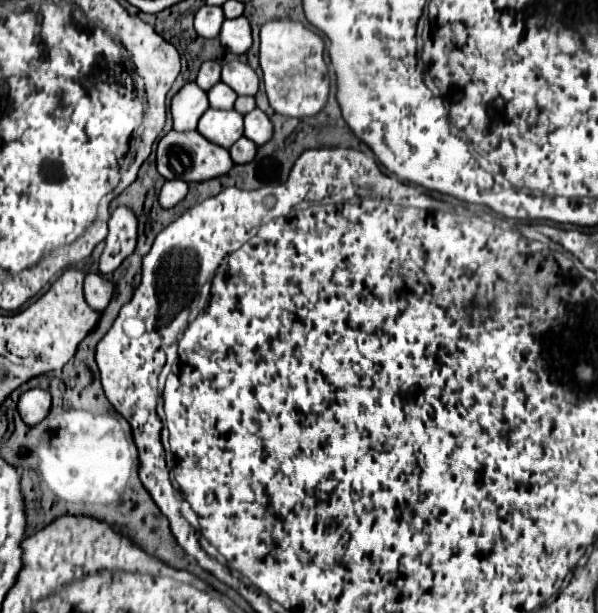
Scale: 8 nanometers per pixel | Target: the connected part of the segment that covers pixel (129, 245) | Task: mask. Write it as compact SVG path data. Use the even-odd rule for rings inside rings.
M118 206L110 220L108 220L108 236L106 236L106 246L102 250L100 262L98 262L98 270L100 274L110 274L114 272L122 260L134 252L136 248L136 216L132 214L132 210Z

